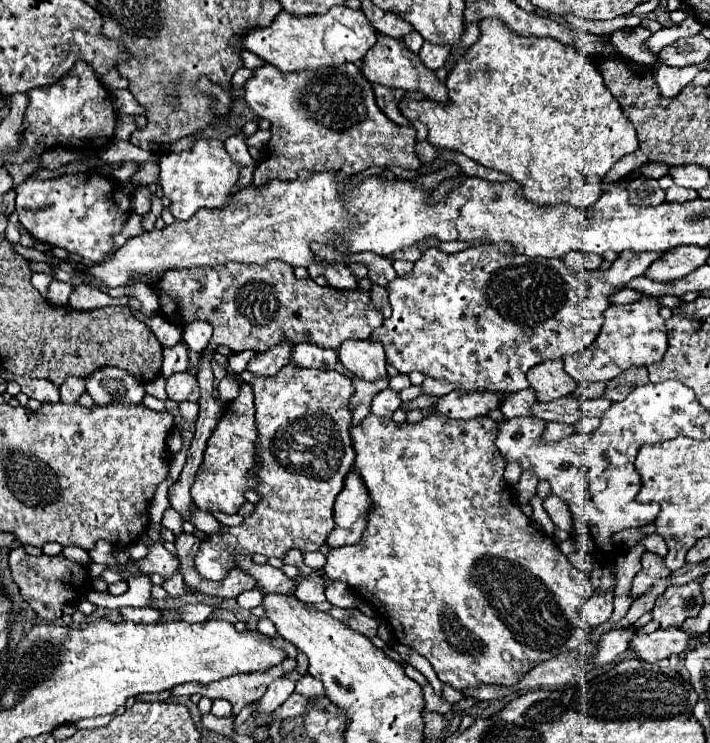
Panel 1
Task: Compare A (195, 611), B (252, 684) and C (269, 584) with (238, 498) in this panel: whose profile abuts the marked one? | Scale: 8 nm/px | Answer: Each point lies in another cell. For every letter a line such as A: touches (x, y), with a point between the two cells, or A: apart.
A: apart
B: apart
C: apart

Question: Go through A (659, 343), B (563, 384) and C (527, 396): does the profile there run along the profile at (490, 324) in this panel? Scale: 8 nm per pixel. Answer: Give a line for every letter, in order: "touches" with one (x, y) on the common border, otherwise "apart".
A: touches (594, 339)
B: touches (539, 364)
C: touches (516, 391)

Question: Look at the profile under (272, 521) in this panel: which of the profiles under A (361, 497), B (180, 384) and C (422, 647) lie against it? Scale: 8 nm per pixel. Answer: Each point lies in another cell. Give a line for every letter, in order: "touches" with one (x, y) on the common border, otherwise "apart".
A: touches (334, 503)
B: apart
C: touches (352, 446)

